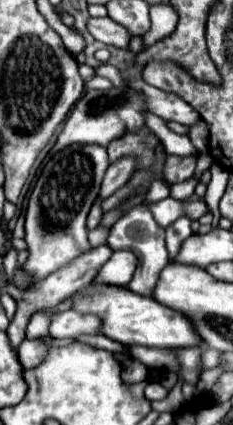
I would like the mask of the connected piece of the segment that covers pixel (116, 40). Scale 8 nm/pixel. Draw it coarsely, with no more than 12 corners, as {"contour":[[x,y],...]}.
{"contour":[[90,17],[86,29],[106,45],[128,47],[130,33],[110,17]]}

